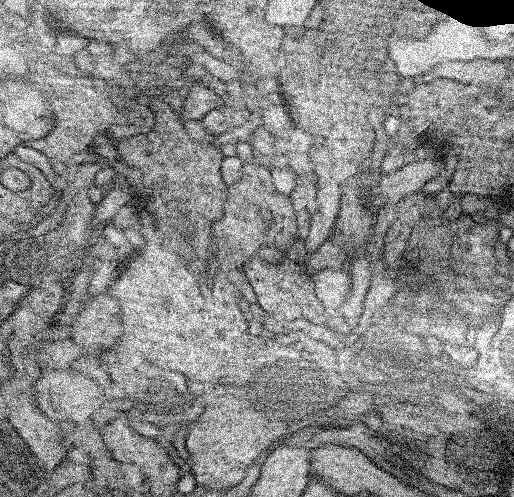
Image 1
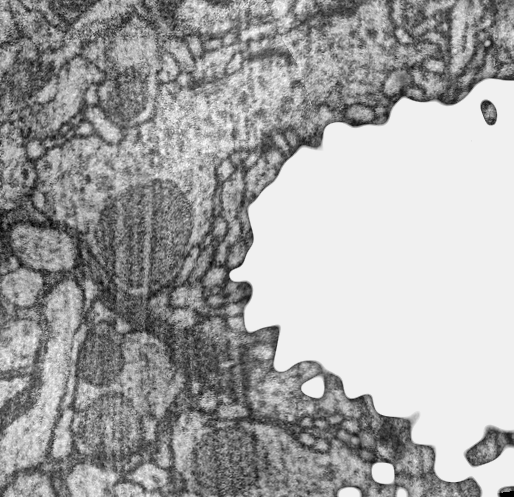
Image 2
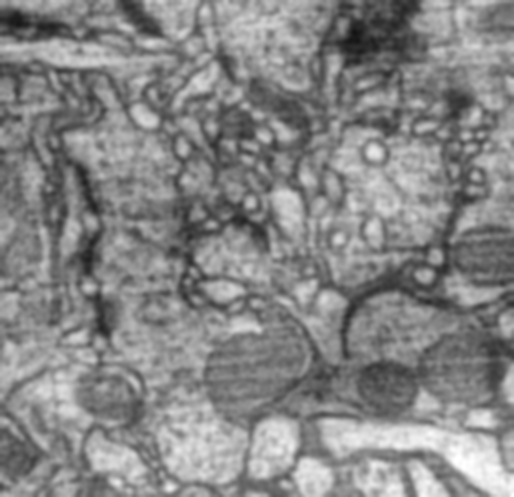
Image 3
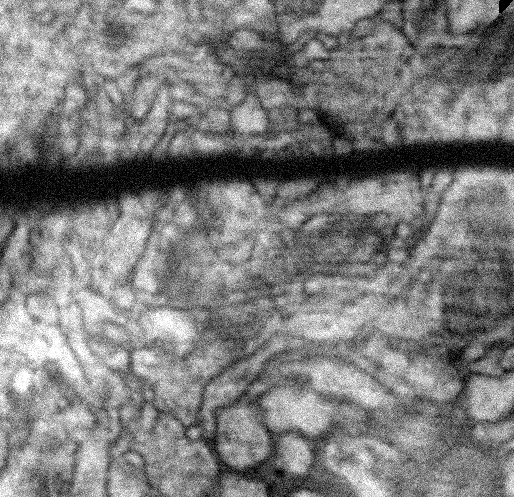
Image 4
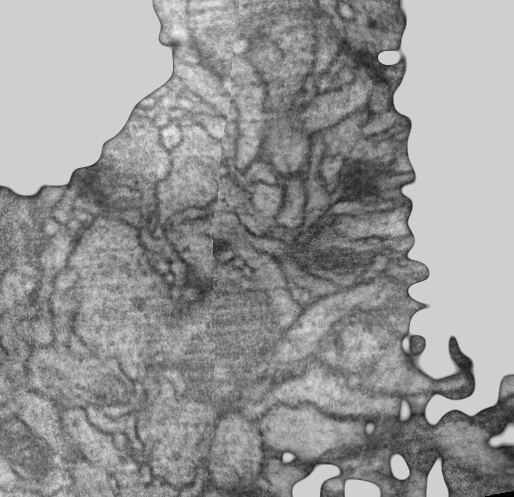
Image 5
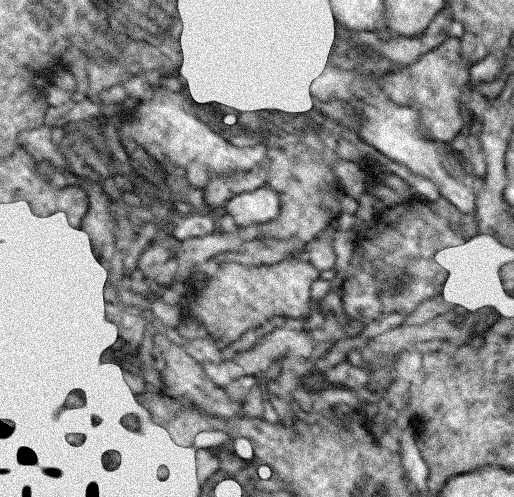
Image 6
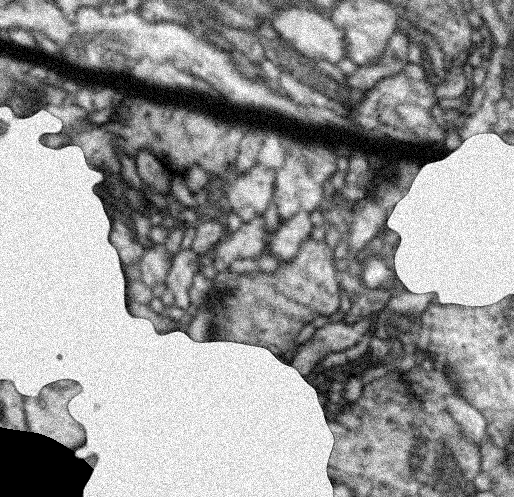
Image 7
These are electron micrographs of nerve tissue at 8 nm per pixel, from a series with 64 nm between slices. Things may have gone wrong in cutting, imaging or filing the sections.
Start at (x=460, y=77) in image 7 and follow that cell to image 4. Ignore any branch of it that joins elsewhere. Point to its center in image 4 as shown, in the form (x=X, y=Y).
(x=150, y=413)

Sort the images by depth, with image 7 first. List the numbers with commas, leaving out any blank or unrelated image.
7, 6, 4, 5, 1, 2, 3

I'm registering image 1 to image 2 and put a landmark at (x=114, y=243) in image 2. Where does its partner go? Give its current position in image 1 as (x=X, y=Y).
(x=290, y=412)

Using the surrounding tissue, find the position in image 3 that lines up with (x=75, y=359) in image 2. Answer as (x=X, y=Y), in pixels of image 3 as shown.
(x=390, y=416)

